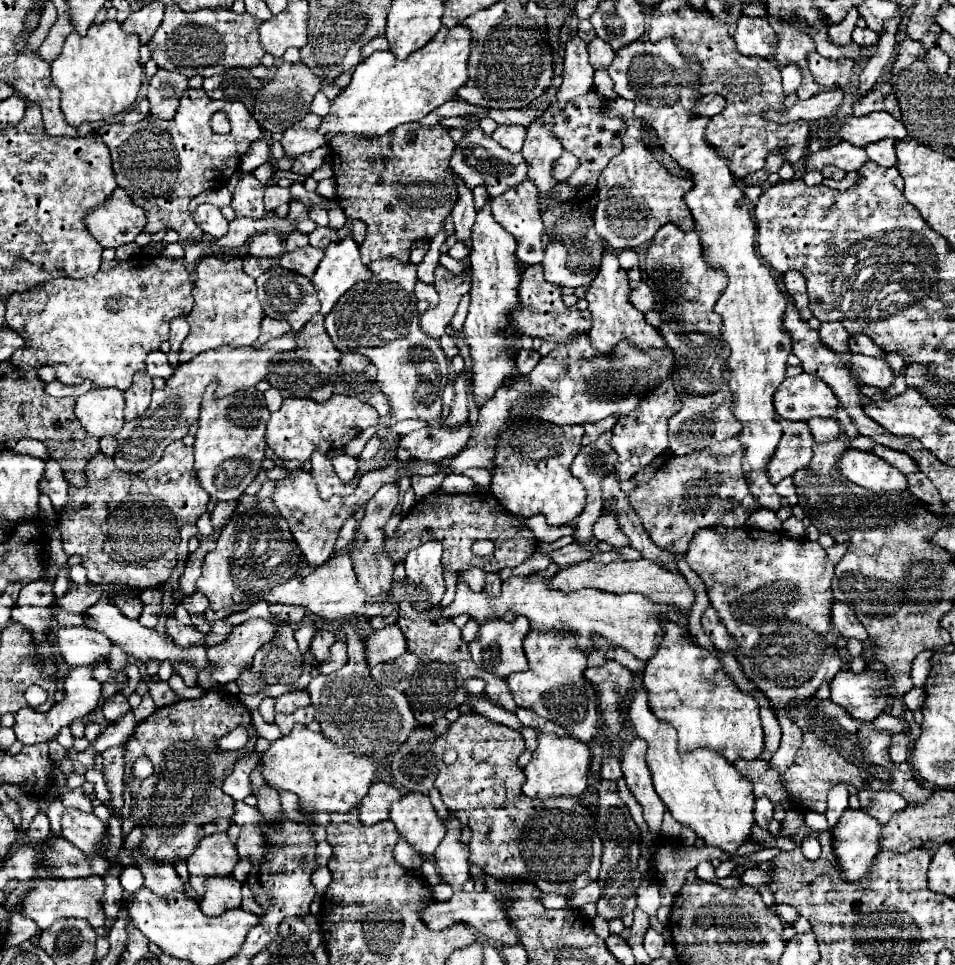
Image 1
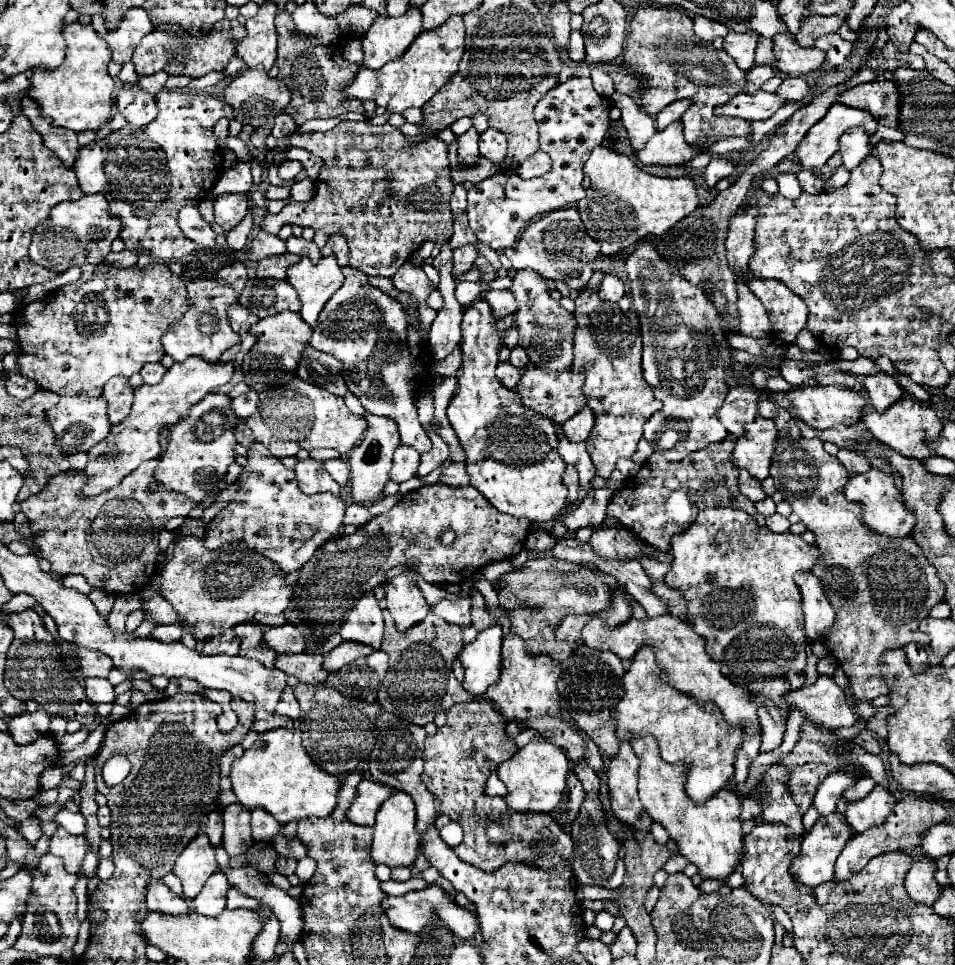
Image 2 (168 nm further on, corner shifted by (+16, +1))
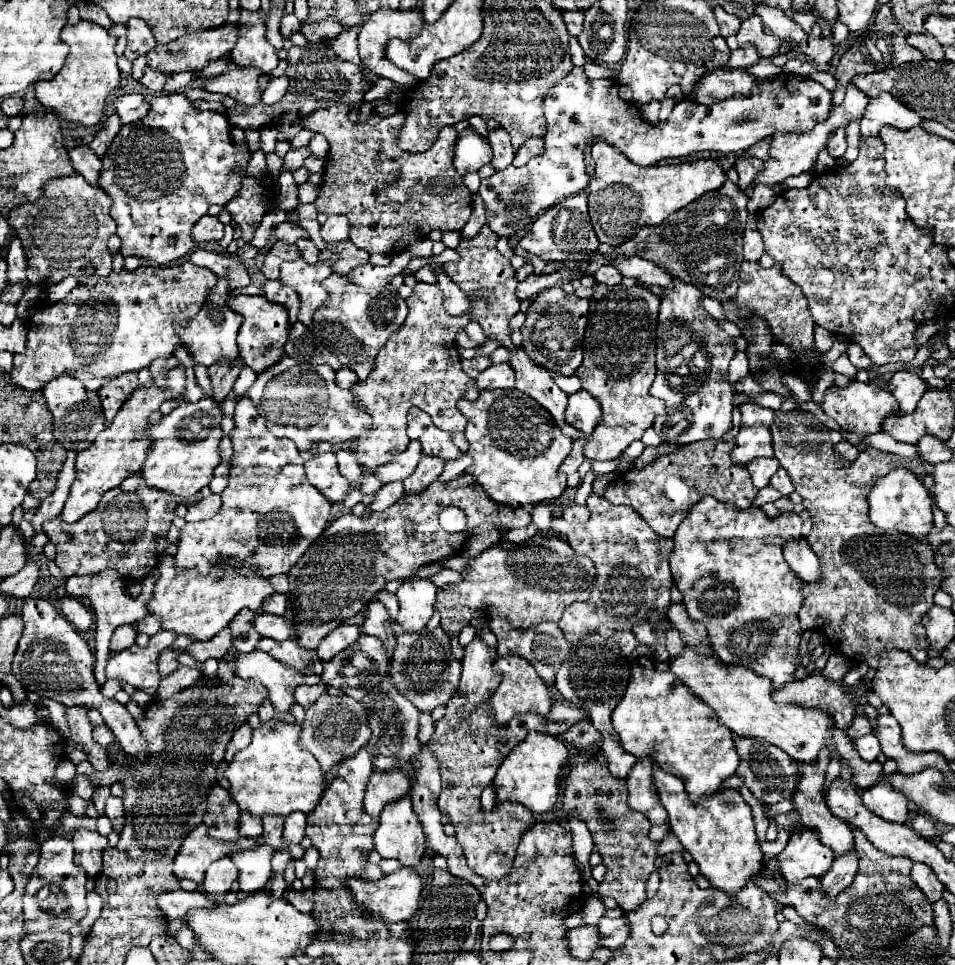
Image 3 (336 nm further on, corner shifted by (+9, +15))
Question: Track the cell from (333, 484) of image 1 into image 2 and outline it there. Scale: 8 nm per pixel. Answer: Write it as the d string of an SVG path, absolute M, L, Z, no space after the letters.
M300 459L296 463L296 479L298 479L298 487L308 493L340 493L340 485L334 483L334 479L330 479L328 471L324 469L324 463L316 461L316 459Z

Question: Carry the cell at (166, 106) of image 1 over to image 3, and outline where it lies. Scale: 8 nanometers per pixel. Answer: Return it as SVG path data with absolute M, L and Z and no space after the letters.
M143 95L115 97L113 105L115 105L115 113L121 117L121 123L123 125L137 123L139 119L143 119L147 115L147 109L149 109L149 105L145 103L145 97Z

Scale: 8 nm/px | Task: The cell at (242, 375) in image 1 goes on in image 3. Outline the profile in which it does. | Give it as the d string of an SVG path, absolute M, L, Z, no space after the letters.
M181 365L173 371L169 371L167 385L169 385L169 389L157 389L155 385L151 385L149 389L137 389L131 395L131 399L121 405L115 421L87 449L77 453L77 461L75 461L77 477L71 485L69 497L59 515L65 523L75 523L83 515L95 511L105 491L119 487L129 475L139 473L139 469L143 465L143 457L147 457L147 449L151 447L151 441L135 439L135 435L143 433L143 429L149 425L149 415L153 411L157 411L163 401L179 397L185 391L185 369Z

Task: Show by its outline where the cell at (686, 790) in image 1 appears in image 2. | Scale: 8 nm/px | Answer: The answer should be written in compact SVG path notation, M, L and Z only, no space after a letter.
M652 735L632 737L630 745L640 759L638 793L644 811L668 831L670 839L678 843L678 851L690 863L698 865L700 875L704 875L706 879L728 879L742 859L744 835L740 829L740 799L736 791L720 789L712 799L696 805L684 789L684 783L688 779L688 767L684 767L684 763L666 763L660 757L658 743Z

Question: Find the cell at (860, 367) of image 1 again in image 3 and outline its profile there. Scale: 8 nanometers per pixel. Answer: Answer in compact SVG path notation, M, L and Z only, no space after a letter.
M897 371L889 381L889 391L899 401L899 407L903 409L903 413L913 413L919 399L927 391L927 383L919 377L919 373Z

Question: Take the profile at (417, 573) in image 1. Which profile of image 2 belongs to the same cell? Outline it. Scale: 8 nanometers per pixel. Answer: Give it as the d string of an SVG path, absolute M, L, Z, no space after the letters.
M406 565L404 573L384 583L386 605L400 631L406 631L408 627L420 623L430 609L412 575L416 575L414 565Z

